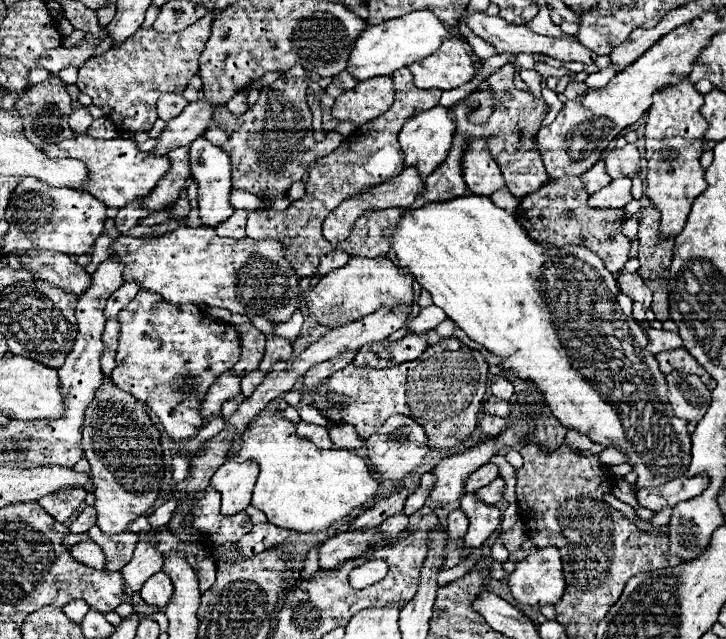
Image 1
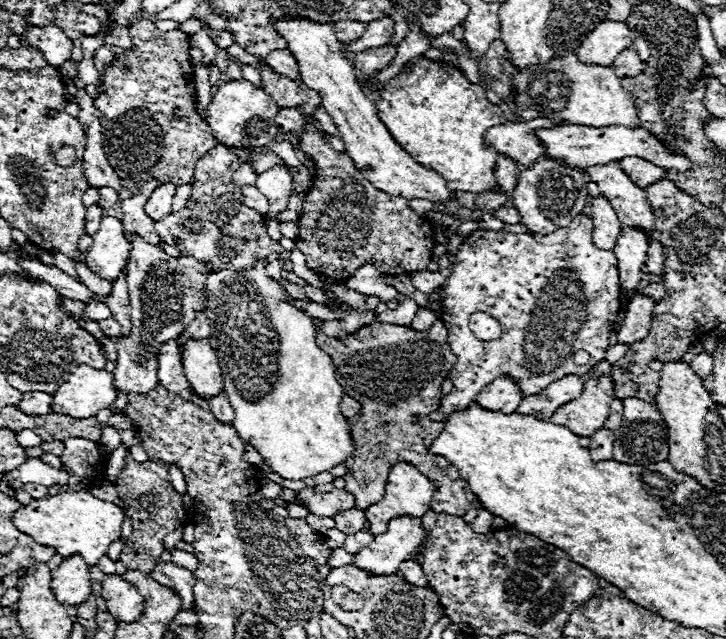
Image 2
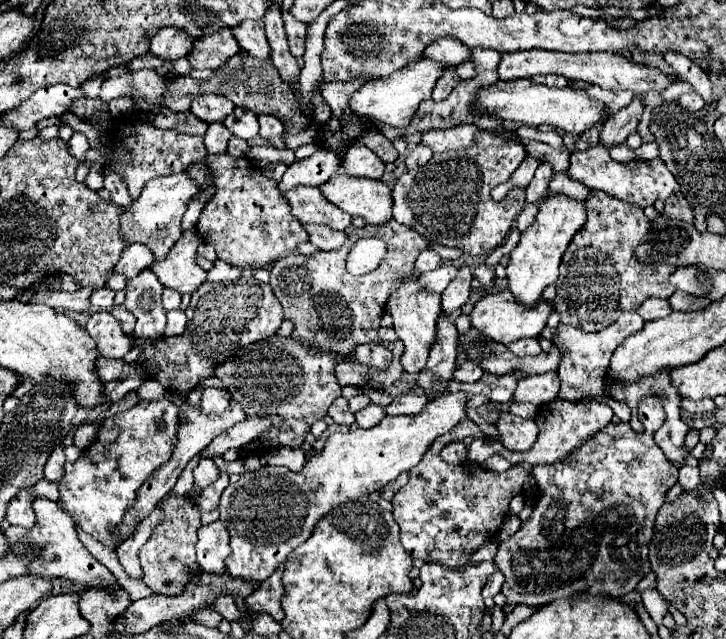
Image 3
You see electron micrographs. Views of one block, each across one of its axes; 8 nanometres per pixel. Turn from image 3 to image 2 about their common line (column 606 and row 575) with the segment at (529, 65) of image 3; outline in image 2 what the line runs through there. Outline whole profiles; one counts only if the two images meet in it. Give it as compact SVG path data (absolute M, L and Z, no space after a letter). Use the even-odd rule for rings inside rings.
M68 556L68 560L52 570L52 592L64 606L78 606L90 598L88 564L82 556Z

